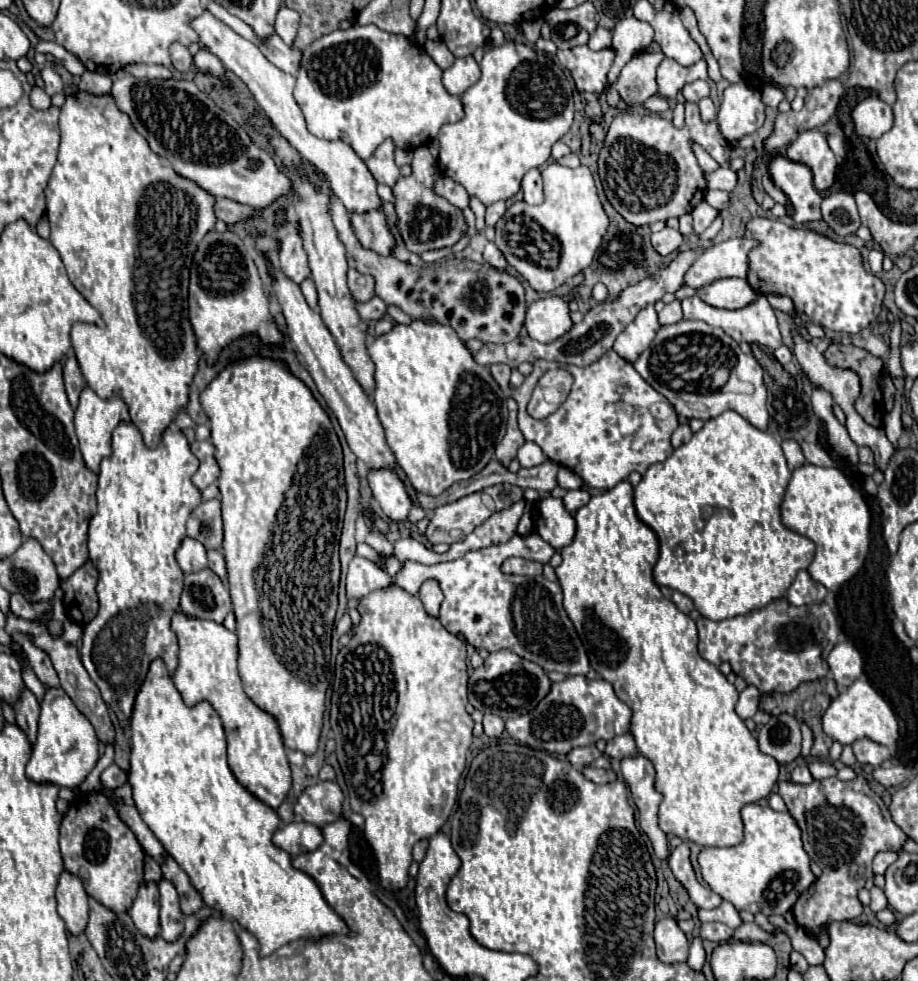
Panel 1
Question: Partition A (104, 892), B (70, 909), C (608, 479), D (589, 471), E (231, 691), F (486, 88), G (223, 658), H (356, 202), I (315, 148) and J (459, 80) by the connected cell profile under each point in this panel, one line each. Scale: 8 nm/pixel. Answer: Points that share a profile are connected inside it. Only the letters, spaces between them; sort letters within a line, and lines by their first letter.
A
B
C D
E G
F
H I
J

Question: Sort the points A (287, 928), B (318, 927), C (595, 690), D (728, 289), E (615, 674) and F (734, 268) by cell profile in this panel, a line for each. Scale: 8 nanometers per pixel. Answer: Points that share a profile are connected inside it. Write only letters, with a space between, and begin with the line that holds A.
A B
C
D
E
F

